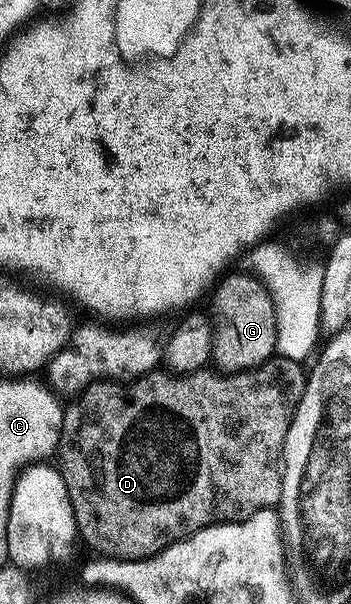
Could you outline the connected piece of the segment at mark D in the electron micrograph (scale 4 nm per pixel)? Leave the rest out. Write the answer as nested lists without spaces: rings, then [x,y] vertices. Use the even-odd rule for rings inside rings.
[[[274,357],[261,363],[257,367],[253,367],[250,371],[235,371],[232,373],[218,373],[216,370],[202,369],[200,371],[190,371],[188,373],[168,373],[164,375],[161,369],[158,369],[148,375],[141,375],[137,379],[128,381],[98,381],[90,383],[84,391],[76,396],[77,399],[73,404],[65,407],[65,424],[61,430],[61,445],[59,448],[59,456],[61,455],[61,463],[59,462],[59,470],[63,481],[67,485],[67,493],[69,494],[69,509],[75,517],[75,525],[77,526],[77,535],[89,547],[94,547],[96,554],[101,557],[111,559],[145,559],[148,555],[157,555],[165,547],[170,547],[172,543],[178,543],[180,539],[186,539],[189,535],[193,535],[196,531],[201,531],[205,527],[211,527],[216,523],[240,523],[243,519],[249,519],[255,513],[267,511],[276,508],[277,502],[283,499],[283,460],[281,450],[285,444],[287,437],[287,429],[293,420],[293,414],[297,412],[299,401],[305,392],[305,381],[307,378],[306,368],[301,368],[296,358],[293,357]]]

